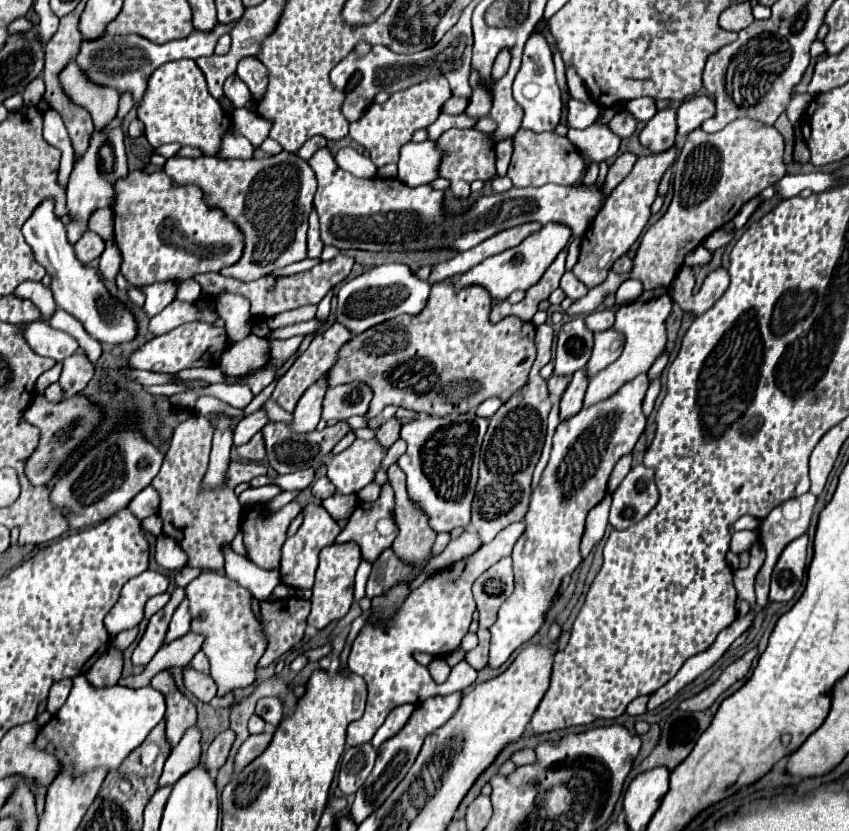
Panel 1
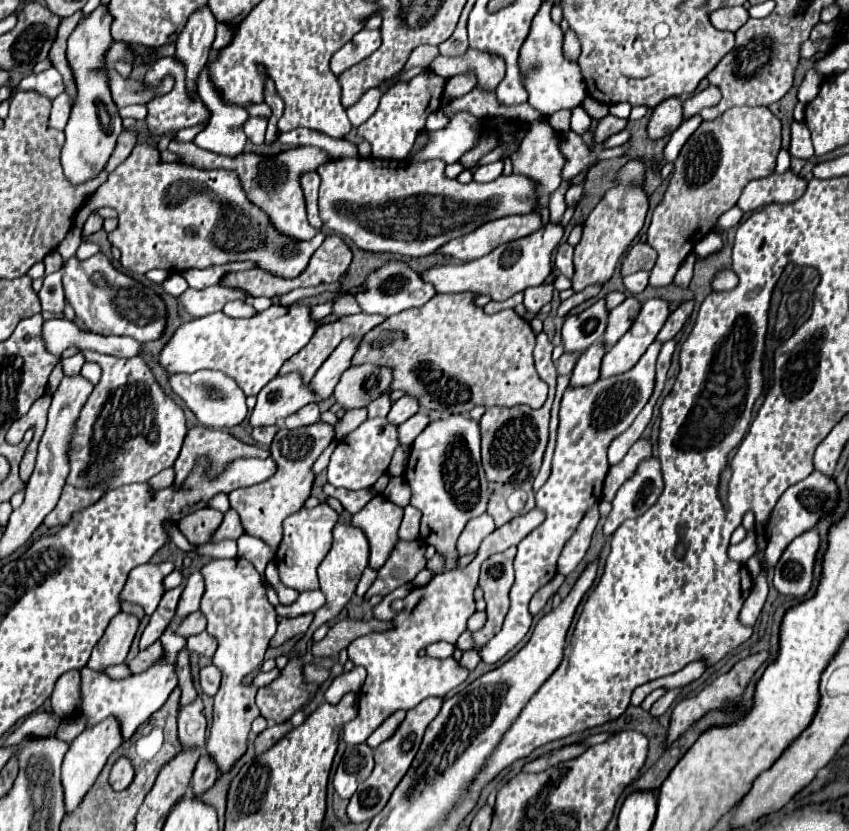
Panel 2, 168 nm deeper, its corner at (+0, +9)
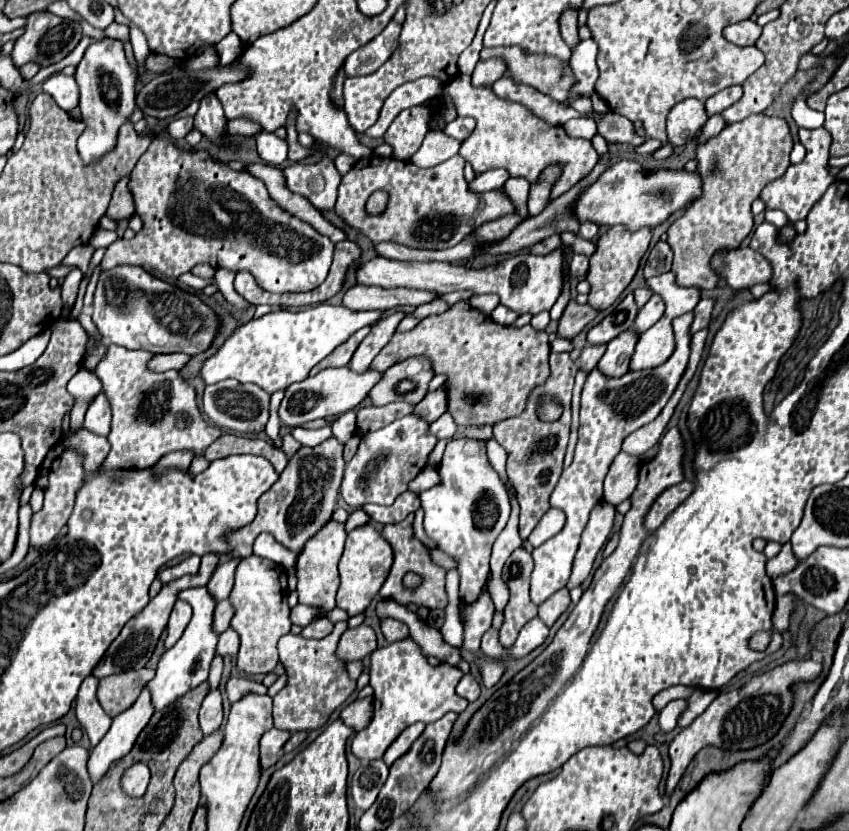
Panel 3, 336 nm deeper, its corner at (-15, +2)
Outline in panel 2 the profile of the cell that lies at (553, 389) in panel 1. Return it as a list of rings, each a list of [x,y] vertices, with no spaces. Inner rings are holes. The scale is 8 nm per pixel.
[[[565,352],[559,360],[557,360],[557,372],[559,374],[571,374],[575,364],[577,364],[577,358],[579,358],[579,352]]]

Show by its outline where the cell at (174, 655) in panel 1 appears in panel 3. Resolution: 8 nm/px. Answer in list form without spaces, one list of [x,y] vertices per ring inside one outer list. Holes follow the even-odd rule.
[[[228,599],[220,601],[214,609],[214,623],[212,623],[212,629],[216,633],[224,633],[230,625],[230,619],[232,619],[232,605],[228,605]]]

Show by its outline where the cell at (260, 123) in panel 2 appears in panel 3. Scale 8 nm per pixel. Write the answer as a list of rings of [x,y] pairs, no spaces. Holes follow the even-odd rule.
[[[268,131],[258,133],[256,143],[258,143],[258,155],[260,155],[260,159],[268,161],[270,165],[282,165],[286,161],[288,145],[286,145],[284,139],[276,137],[274,133],[268,133]]]

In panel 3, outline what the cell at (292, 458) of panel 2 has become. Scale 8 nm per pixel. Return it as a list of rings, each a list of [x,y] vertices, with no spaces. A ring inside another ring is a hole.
[[[330,437],[316,447],[300,447],[294,453],[294,457],[288,461],[276,485],[272,485],[272,489],[258,499],[256,519],[250,525],[226,533],[224,539],[228,541],[232,551],[242,557],[248,557],[252,555],[252,543],[256,535],[270,533],[280,545],[298,553],[304,547],[304,541],[312,537],[312,533],[316,533],[316,529],[320,529],[324,521],[330,521],[334,513],[338,489],[342,483],[342,471],[344,471],[342,449],[344,445],[338,443],[336,437]],[[302,471],[304,471],[304,481],[302,481]]]

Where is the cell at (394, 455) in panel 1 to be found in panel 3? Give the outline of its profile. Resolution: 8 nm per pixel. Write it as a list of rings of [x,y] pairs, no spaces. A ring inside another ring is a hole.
[[[444,413],[440,419],[436,419],[436,421],[430,425],[428,433],[434,435],[436,439],[450,439],[450,437],[454,437],[454,433],[456,433],[456,423],[454,423],[454,419],[450,417],[450,413]]]

